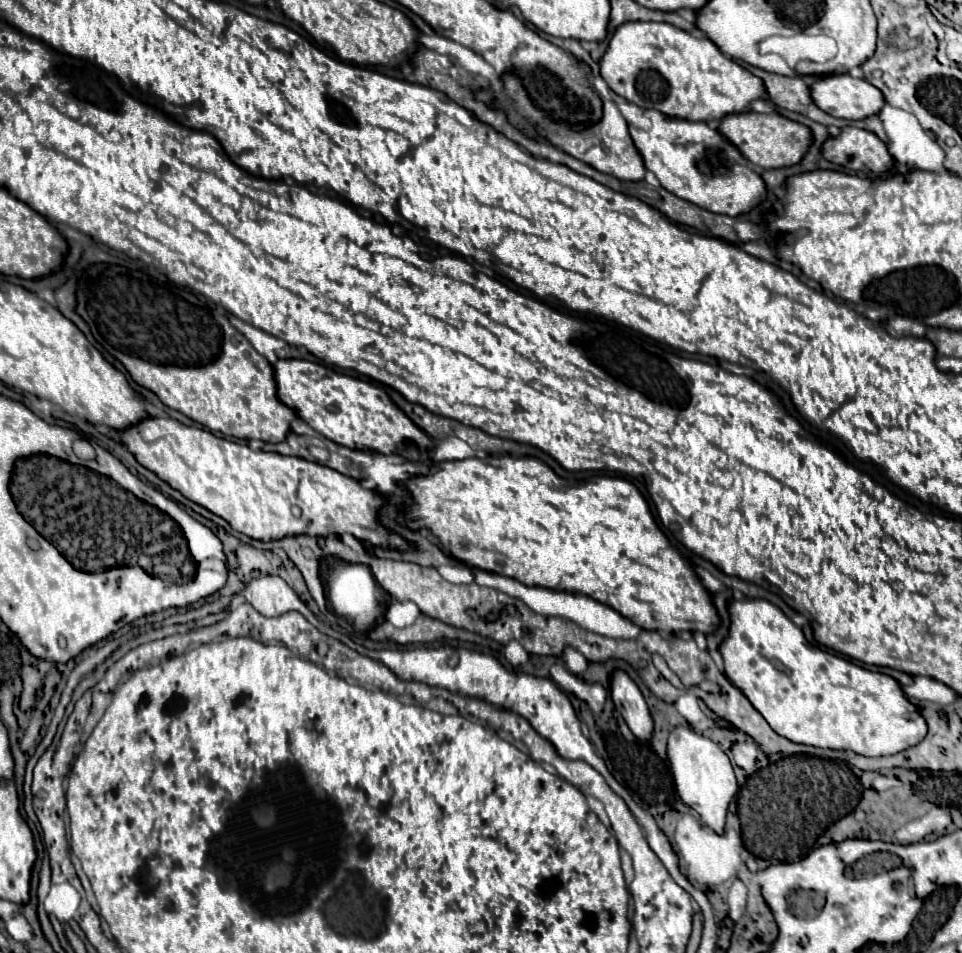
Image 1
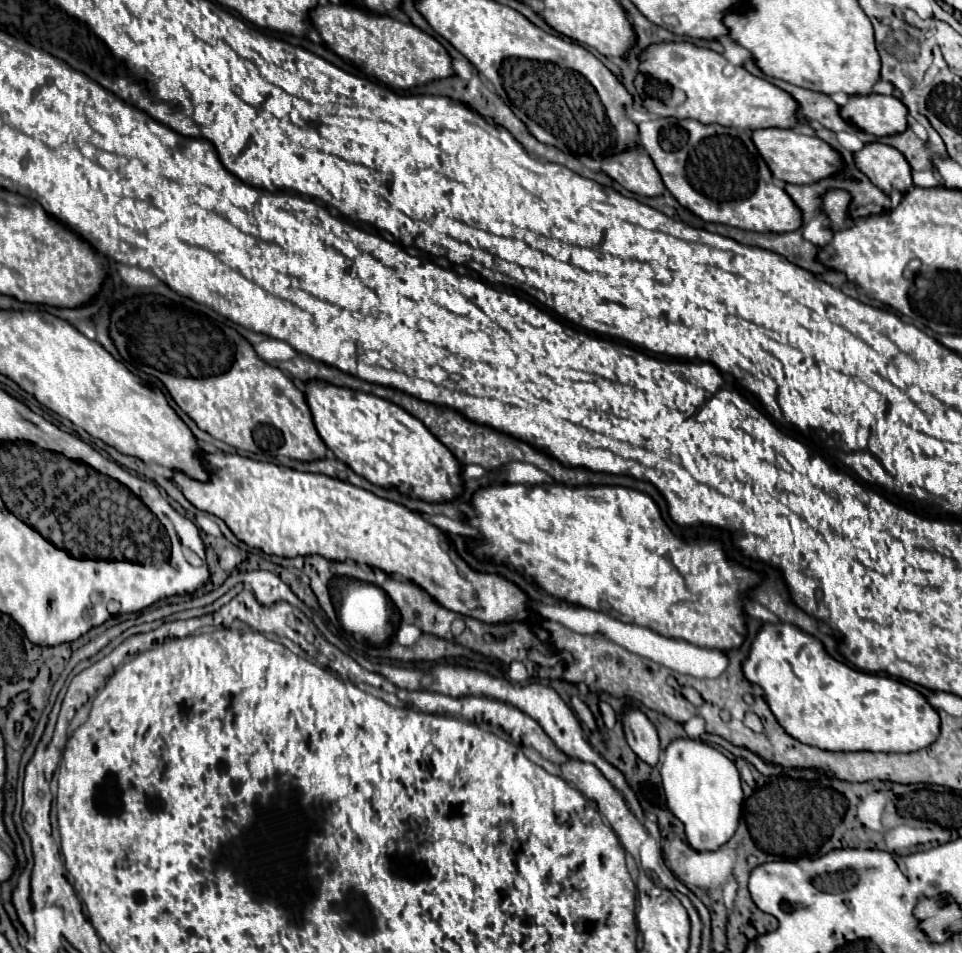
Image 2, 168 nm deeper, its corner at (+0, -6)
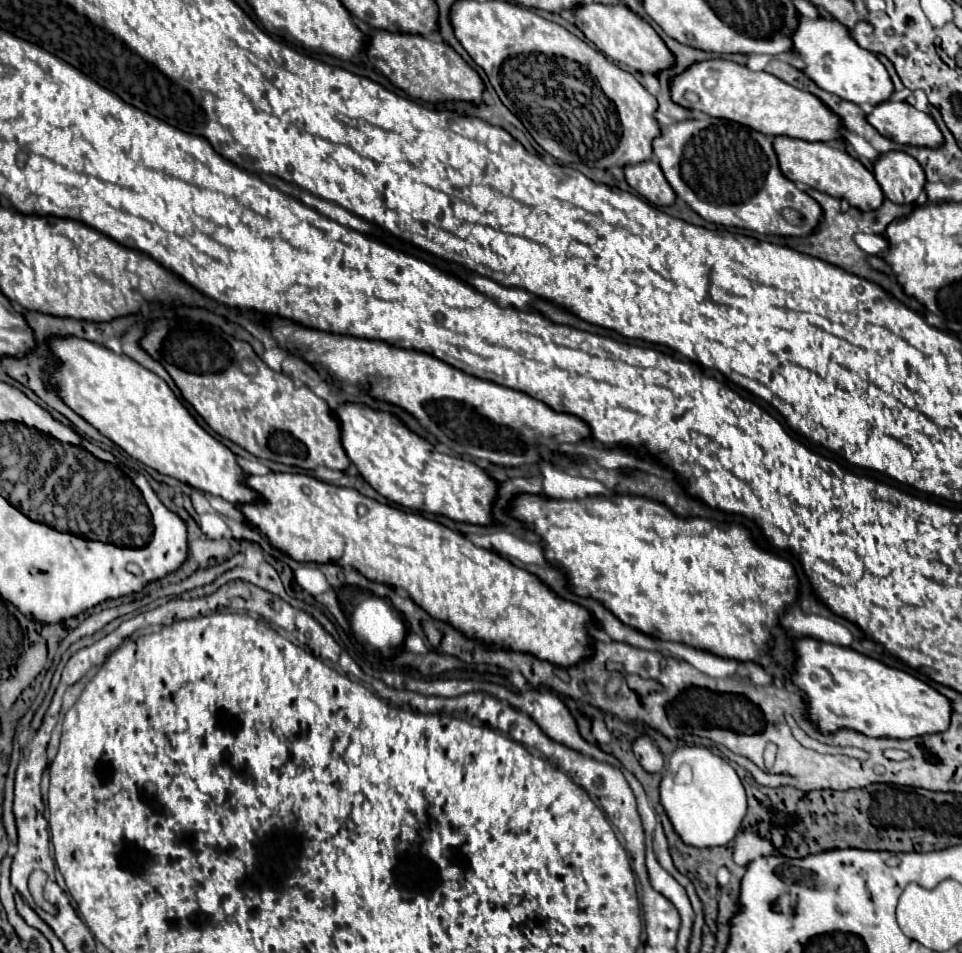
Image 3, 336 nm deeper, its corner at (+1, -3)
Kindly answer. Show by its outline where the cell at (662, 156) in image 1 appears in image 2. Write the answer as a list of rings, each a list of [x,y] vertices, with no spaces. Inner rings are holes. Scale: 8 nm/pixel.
[[[678,118],[648,120],[638,128],[640,144],[654,160],[664,186],[704,222],[778,234],[802,226],[802,210],[790,202],[784,188],[774,184],[772,172],[758,154],[748,130]]]

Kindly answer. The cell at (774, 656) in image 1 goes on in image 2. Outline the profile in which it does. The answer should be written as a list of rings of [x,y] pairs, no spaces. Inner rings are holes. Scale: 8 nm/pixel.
[[[764,624],[742,670],[752,684],[764,688],[780,726],[796,740],[822,750],[916,752],[940,734],[940,716],[924,694],[896,678],[868,674],[834,660],[820,640],[792,624]]]

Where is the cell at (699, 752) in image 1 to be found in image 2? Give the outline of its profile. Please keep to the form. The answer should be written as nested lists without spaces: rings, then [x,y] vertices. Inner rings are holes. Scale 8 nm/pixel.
[[[674,740],[660,764],[668,810],[684,824],[686,840],[694,850],[718,850],[726,844],[740,822],[744,792],[732,760],[700,740]]]

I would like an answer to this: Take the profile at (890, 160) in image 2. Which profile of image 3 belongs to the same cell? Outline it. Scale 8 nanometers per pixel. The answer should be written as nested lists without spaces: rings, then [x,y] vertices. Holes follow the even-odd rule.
[[[903,151],[881,153],[873,163],[873,175],[893,203],[915,203],[925,185],[923,167]]]

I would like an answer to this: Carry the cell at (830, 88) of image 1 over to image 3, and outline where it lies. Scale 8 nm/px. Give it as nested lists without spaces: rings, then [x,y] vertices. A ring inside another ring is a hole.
[[[883,101],[873,107],[873,111],[867,115],[867,121],[883,137],[901,145],[939,147],[943,143],[943,135],[933,117],[917,111],[907,101]]]

